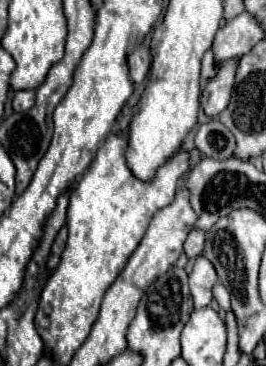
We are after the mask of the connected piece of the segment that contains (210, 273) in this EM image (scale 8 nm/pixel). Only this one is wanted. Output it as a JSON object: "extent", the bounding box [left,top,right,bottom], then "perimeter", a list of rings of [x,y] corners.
{"extent":[190,256,218,308],"perimeter":[[[204,256],[196,258],[194,270],[190,272],[190,294],[194,308],[204,308],[212,302],[212,286],[218,282],[216,270]]]}

